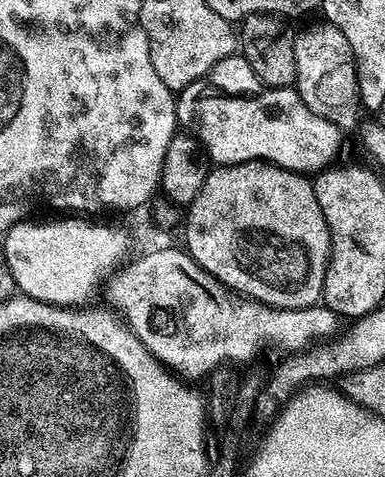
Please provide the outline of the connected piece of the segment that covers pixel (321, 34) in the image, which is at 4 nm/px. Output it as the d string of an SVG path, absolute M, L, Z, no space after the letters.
M326 20L305 27L296 33L294 59L297 62L295 89L314 115L337 124L344 132L358 125L362 102L359 96L359 81L349 40L341 30Z

